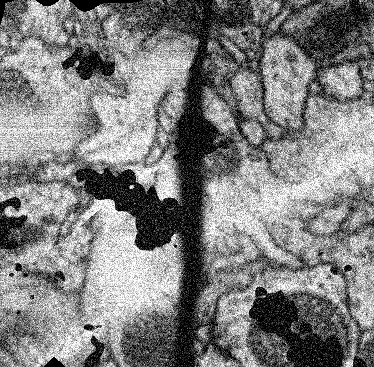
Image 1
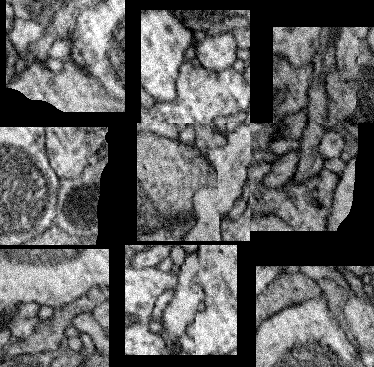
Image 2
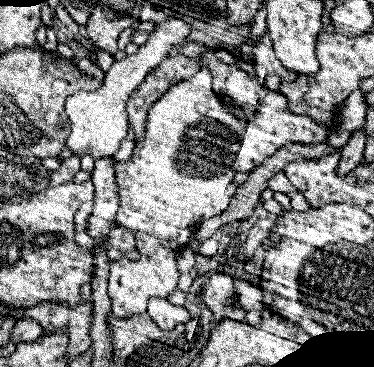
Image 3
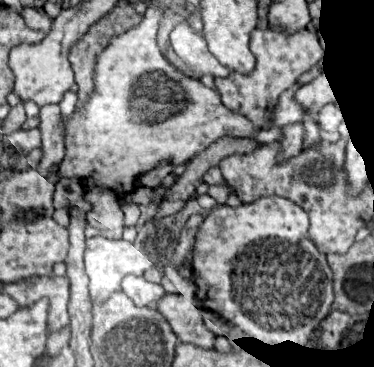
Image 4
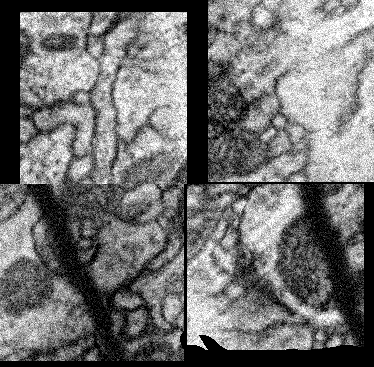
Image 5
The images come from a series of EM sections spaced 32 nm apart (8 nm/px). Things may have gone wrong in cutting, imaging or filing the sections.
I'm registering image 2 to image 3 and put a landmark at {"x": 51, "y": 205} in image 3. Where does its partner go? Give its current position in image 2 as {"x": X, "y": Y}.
{"x": 135, "y": 286}

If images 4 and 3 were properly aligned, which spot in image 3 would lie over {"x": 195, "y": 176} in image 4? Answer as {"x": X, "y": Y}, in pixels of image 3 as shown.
{"x": 262, "y": 180}

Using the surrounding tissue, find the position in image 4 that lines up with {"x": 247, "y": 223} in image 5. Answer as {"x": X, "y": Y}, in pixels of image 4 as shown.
{"x": 198, "y": 253}

